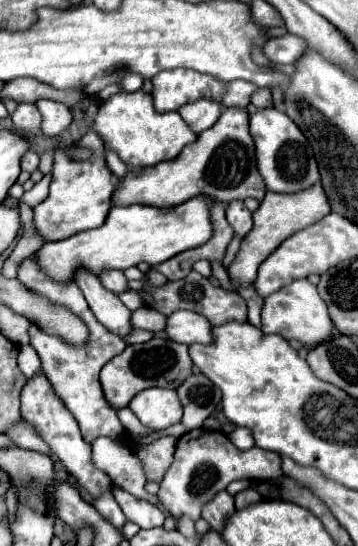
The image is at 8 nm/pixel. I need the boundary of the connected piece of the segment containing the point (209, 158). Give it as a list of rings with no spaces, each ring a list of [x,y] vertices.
[[[224,108],[216,126],[204,130],[204,134],[200,134],[196,138],[196,142],[188,144],[180,154],[178,158],[174,160],[168,160],[168,162],[160,162],[156,166],[150,166],[150,168],[134,168],[130,172],[124,174],[124,178],[120,178],[118,186],[114,188],[114,194],[112,194],[112,204],[114,206],[126,206],[126,204],[148,204],[148,206],[154,206],[154,208],[172,208],[176,204],[182,204],[186,202],[188,198],[194,198],[198,194],[206,194],[214,200],[220,200],[220,202],[230,202],[230,200],[244,200],[248,196],[256,198],[256,200],[262,200],[264,194],[266,194],[266,188],[264,188],[264,182],[258,174],[258,168],[256,168],[256,158],[254,158],[254,142],[250,138],[250,132],[248,132],[248,114],[246,110],[242,108]]]

